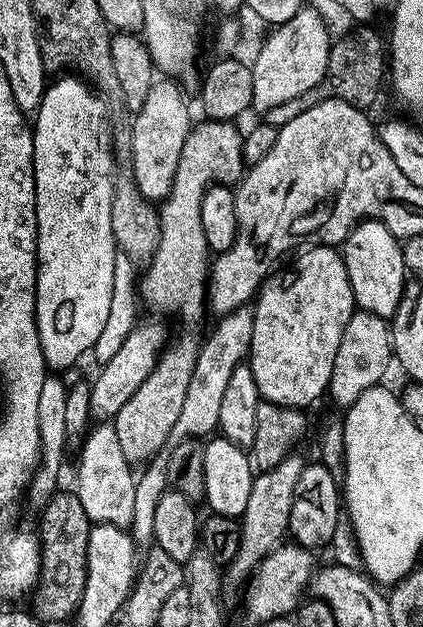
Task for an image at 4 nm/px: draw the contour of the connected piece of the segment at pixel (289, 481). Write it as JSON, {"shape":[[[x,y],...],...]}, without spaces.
{"shape":[[[291,453],[284,461],[280,461],[280,465],[255,474],[252,493],[248,493],[248,505],[240,517],[238,548],[234,560],[228,564],[229,582],[231,579],[239,585],[245,584],[254,570],[262,564],[263,557],[283,542],[284,536],[290,530],[292,497],[296,493],[296,481],[300,481],[303,466],[304,459],[298,453]]]}

